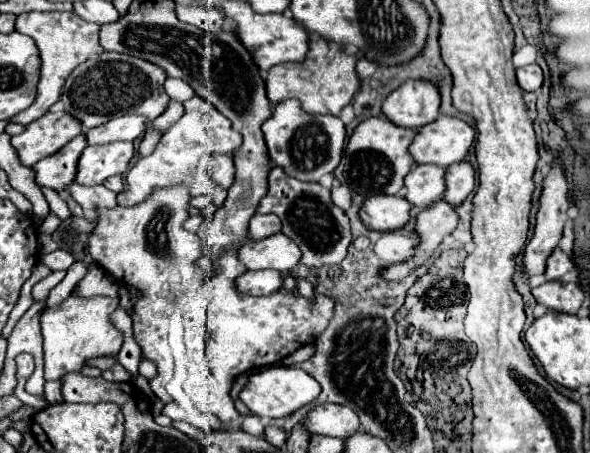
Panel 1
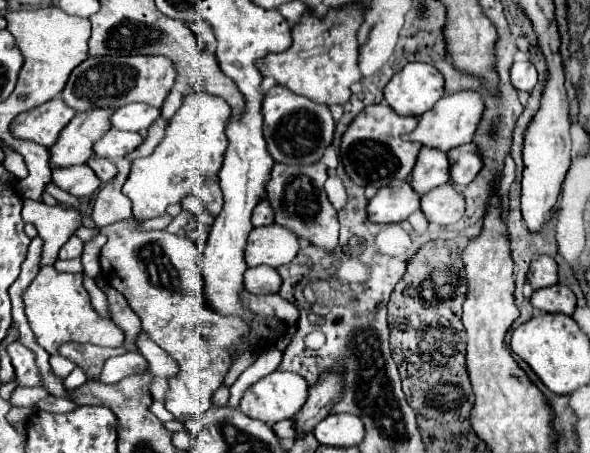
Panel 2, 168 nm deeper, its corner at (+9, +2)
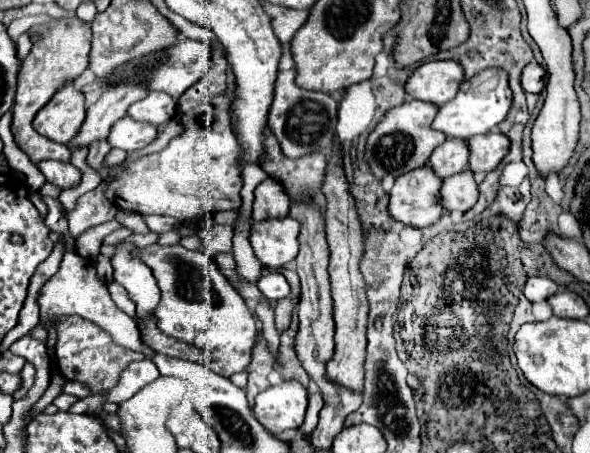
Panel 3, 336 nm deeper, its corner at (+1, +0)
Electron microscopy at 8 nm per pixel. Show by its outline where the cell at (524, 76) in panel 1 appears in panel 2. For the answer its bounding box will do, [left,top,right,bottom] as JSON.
[510,60,538,92]

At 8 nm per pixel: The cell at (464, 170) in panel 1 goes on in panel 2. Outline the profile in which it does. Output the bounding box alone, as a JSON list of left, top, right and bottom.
[448,142,482,188]

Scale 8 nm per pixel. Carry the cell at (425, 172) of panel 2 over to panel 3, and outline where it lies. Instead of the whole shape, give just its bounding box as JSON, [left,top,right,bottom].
[428,138,470,180]

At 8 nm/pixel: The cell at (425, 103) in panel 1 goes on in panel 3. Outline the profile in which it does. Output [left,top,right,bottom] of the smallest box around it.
[404,60,464,106]

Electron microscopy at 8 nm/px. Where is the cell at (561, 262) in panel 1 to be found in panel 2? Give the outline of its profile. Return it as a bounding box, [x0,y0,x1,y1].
[526,256,558,290]

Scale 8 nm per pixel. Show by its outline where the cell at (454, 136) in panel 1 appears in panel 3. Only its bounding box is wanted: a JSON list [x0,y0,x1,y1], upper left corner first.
[432,68,512,140]

